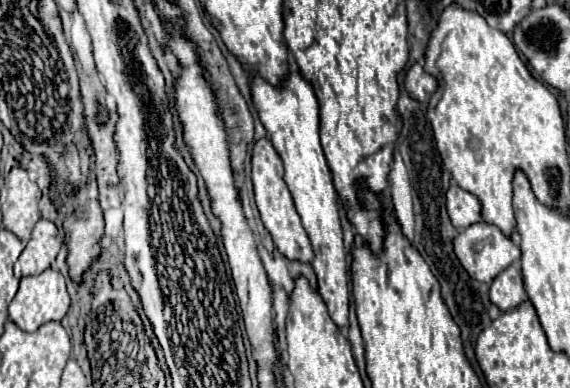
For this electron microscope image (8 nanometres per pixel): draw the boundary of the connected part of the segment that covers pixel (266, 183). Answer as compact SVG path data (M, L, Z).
M268 138L258 140L254 146L254 152L252 152L252 184L254 184L254 200L258 206L262 224L270 232L274 246L280 250L282 256L286 256L288 260L298 260L298 262L310 264L314 260L314 252L312 252L308 234L300 222L300 216L294 208L290 190L282 176L284 176L284 166L282 166L282 160L280 160L278 152L274 150L272 142Z

